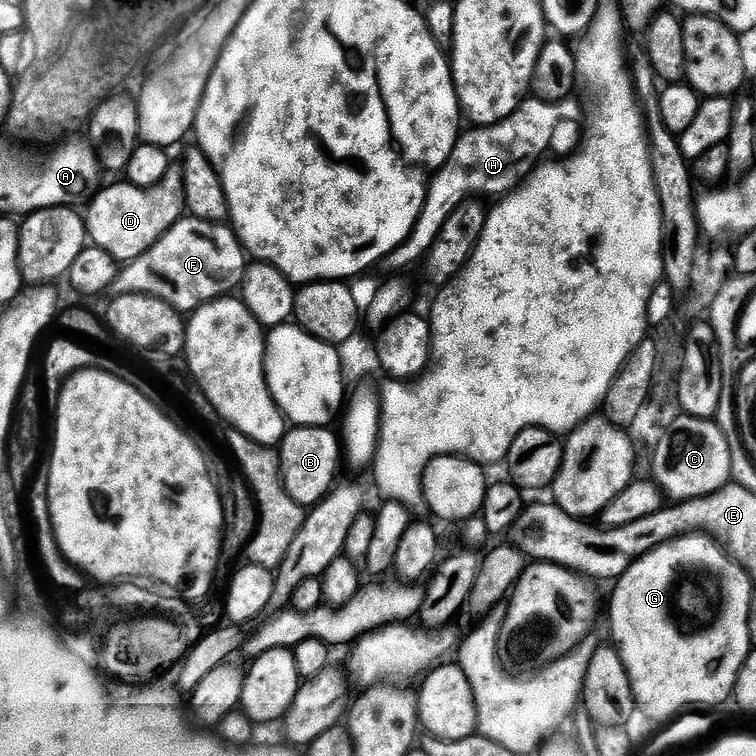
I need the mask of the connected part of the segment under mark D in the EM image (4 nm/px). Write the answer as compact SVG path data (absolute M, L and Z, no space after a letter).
M169 167L168 173L153 188L139 188L127 182L121 184L112 184L101 187L100 191L92 197L87 205L86 227L88 229L88 239L93 245L106 254L110 254L117 262L127 262L146 254L159 242L168 231L176 225L177 222L185 215L184 206L184 174L179 167Z

